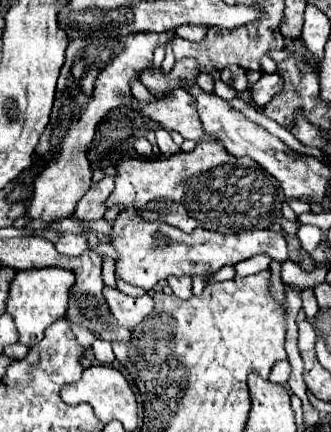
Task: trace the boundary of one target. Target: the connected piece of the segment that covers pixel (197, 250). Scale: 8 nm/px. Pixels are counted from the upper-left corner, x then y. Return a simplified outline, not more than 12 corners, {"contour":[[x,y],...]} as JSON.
{"contour":[[121,211],[115,277],[153,289],[253,255],[287,261],[281,233],[183,233]]}

